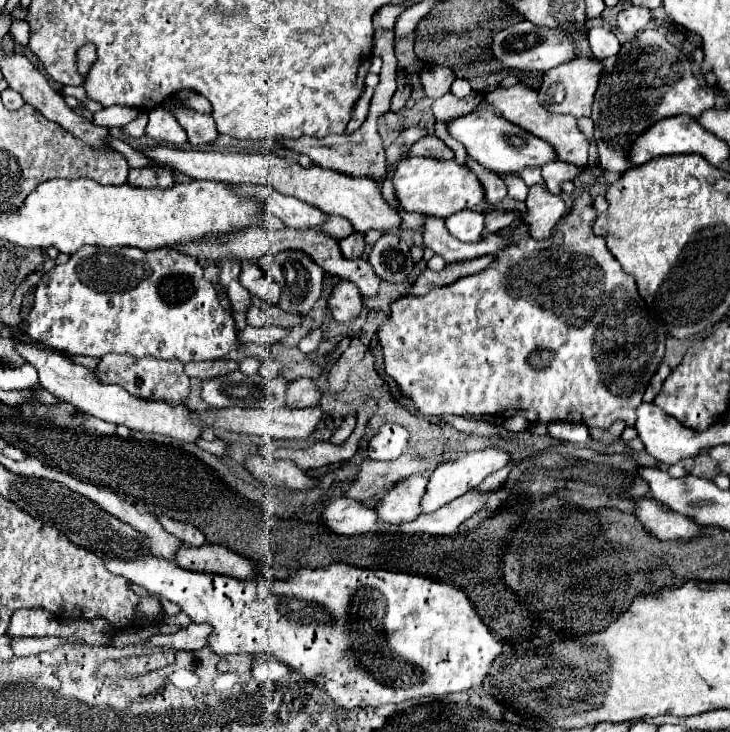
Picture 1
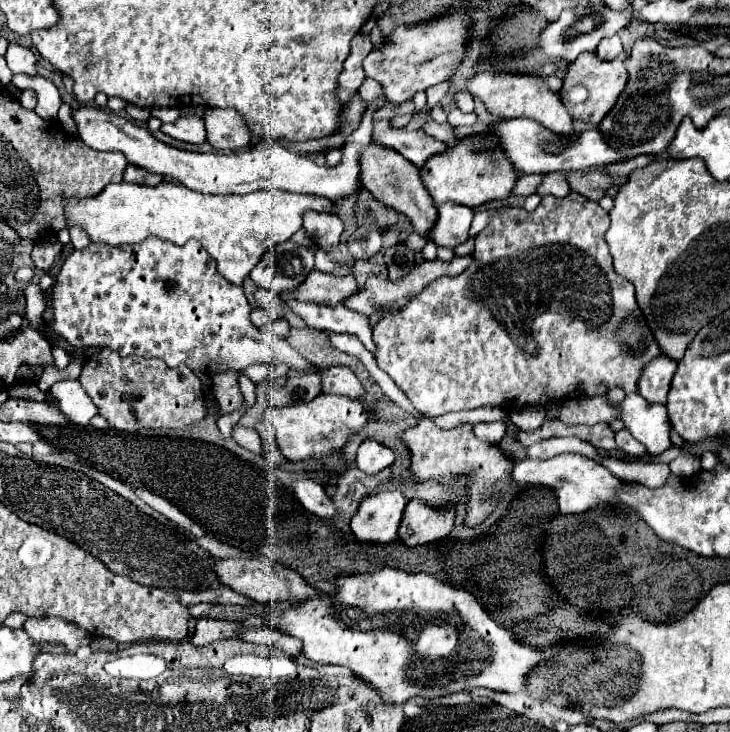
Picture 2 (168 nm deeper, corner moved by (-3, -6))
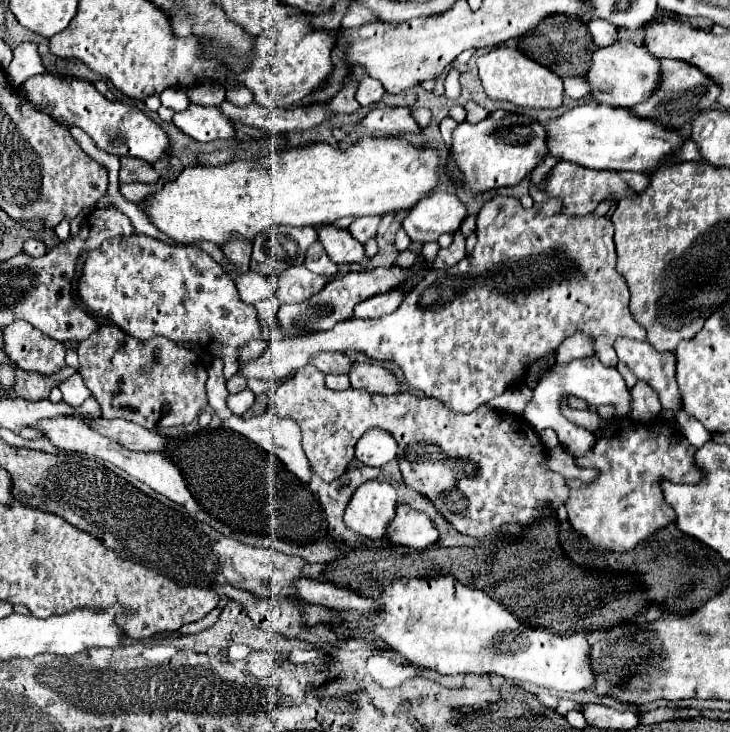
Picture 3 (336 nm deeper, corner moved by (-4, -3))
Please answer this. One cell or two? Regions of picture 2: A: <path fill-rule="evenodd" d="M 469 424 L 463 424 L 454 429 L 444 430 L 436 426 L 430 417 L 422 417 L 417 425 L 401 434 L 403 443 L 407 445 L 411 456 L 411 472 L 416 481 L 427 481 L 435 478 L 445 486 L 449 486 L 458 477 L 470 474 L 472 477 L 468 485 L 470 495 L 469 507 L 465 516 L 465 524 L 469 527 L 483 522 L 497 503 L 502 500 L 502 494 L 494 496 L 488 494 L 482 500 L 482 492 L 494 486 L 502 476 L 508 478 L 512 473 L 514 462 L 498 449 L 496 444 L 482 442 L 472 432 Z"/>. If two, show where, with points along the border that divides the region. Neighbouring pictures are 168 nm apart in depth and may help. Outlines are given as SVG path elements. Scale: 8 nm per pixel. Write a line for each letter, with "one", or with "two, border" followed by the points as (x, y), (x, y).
A: one

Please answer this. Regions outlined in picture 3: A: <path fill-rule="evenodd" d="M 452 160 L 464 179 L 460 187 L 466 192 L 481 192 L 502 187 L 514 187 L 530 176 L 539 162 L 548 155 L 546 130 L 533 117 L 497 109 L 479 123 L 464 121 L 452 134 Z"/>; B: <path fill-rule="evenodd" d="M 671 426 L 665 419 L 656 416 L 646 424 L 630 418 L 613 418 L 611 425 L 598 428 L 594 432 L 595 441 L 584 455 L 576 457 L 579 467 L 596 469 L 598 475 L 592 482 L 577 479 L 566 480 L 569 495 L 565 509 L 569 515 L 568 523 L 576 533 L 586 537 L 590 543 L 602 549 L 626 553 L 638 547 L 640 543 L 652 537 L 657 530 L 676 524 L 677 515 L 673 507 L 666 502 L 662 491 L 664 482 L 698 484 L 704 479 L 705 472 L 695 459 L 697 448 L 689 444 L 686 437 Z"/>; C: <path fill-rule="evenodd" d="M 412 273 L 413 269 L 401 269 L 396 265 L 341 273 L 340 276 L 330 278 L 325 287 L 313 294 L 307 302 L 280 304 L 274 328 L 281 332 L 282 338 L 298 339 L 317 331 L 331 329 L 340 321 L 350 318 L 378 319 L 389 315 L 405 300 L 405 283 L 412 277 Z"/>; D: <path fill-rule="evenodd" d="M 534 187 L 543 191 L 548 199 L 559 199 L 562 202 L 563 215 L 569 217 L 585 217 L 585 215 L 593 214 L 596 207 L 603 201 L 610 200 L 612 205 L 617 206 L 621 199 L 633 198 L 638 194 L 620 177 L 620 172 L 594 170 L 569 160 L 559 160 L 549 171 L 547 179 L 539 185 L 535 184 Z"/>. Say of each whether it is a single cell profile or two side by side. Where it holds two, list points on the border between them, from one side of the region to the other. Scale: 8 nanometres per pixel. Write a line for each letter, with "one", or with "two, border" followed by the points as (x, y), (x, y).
A: one
B: one
C: two, border (404, 284), (394, 286), (389, 290), (362, 300), (353, 308), (352, 317)
D: one

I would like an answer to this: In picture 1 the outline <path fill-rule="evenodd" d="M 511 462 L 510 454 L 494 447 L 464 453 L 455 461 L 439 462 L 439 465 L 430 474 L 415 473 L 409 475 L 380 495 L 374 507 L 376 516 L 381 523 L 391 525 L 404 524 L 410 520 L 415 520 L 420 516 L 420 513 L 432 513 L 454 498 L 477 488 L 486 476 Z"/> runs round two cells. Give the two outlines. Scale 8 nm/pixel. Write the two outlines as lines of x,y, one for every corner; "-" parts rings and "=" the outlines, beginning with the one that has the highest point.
494,447
464,453
458,459
455,459
455,461
439,462
439,465
430,474
427,474
428,481
425,495
422,495
421,498
420,513
432,513
441,508
441,506
445,506
445,504
448,504
454,498
458,498
458,496
462,496
465,492
480,486
486,476
507,466
511,462
510,454
=
415,473
380,495
374,507
378,520
391,525
415,520
420,516
420,503
427,481
427,474

